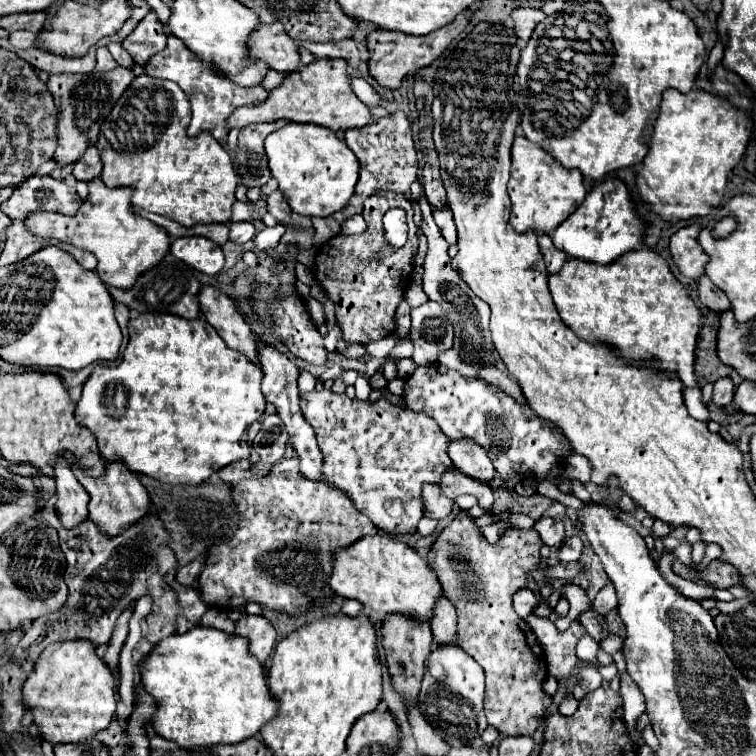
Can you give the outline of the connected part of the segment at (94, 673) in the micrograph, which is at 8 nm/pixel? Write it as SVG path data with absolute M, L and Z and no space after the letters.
M87 639L49 645L39 655L33 673L23 685L23 701L39 725L39 735L51 743L81 743L93 739L95 733L107 729L113 721L117 681L111 667L97 657L95 649Z

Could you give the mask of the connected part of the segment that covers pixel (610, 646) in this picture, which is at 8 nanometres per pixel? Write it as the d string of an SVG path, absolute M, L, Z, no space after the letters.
M609 634L609 636L601 642L602 649L609 655L613 655L623 648L623 640L615 635Z

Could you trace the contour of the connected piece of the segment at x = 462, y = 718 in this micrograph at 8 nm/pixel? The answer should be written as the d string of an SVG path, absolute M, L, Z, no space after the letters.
M445 643L439 645L427 659L427 669L423 675L421 691L419 691L419 707L429 725L435 729L443 741L451 747L467 745L481 737L487 729L487 719L483 711L485 697L485 675L483 667L467 655L459 645Z

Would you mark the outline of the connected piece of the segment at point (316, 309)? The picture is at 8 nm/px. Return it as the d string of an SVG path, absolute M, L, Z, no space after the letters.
M307 295L305 297L305 307L307 307L307 311L309 311L309 317L313 319L313 323L317 325L317 327L321 327L321 325L325 325L325 315L323 315L323 305L315 299L315 297L311 297L311 295Z

